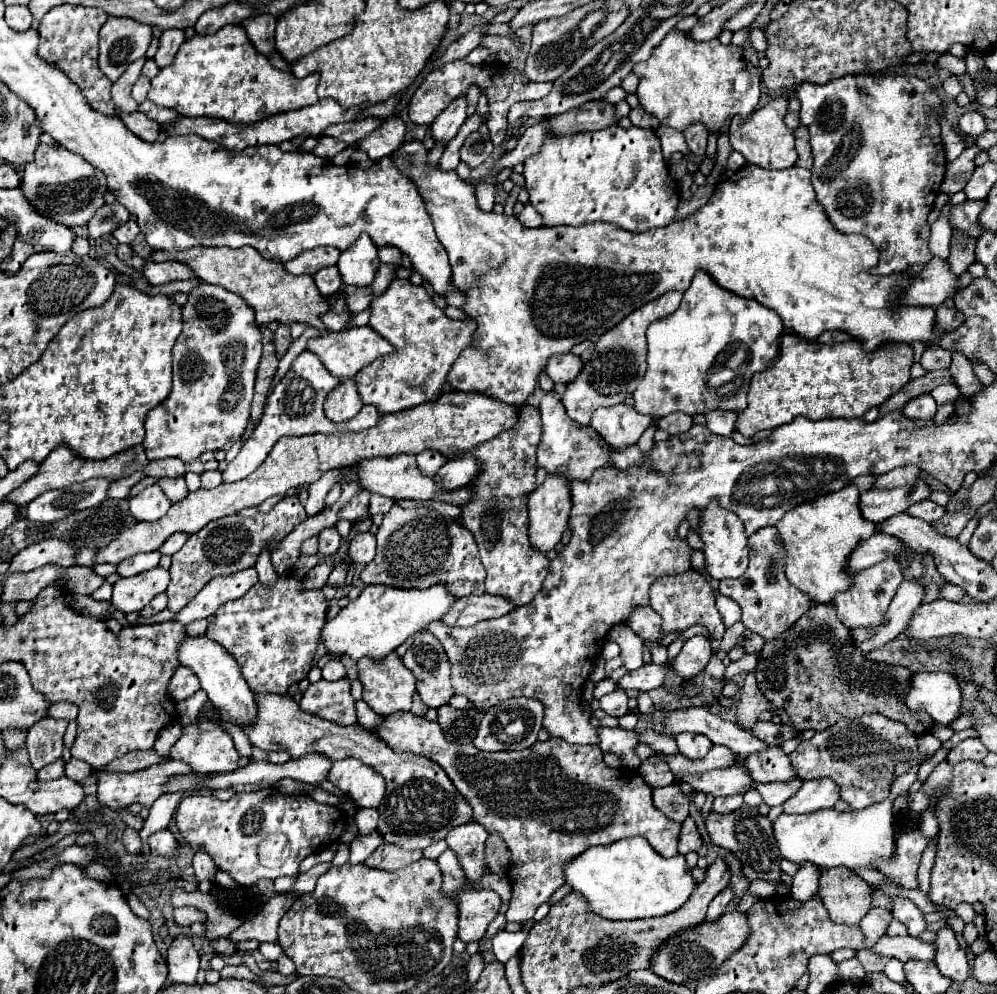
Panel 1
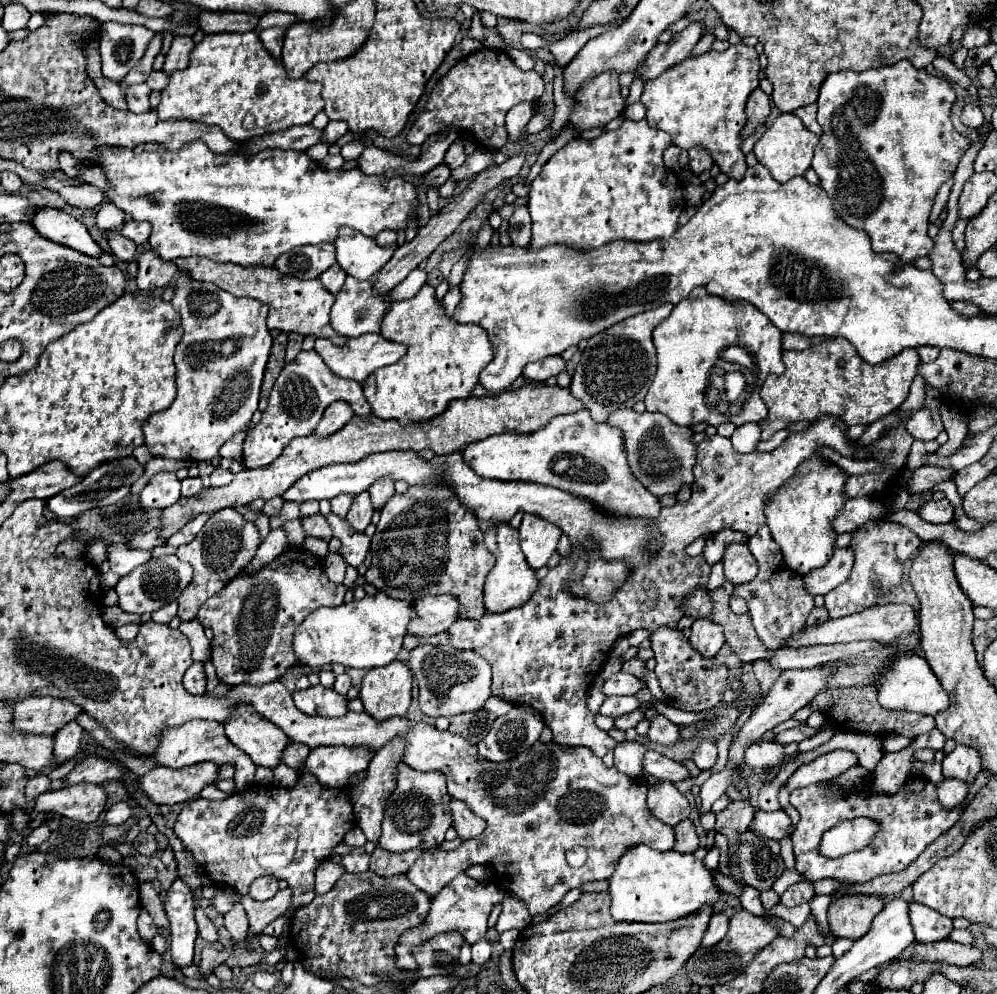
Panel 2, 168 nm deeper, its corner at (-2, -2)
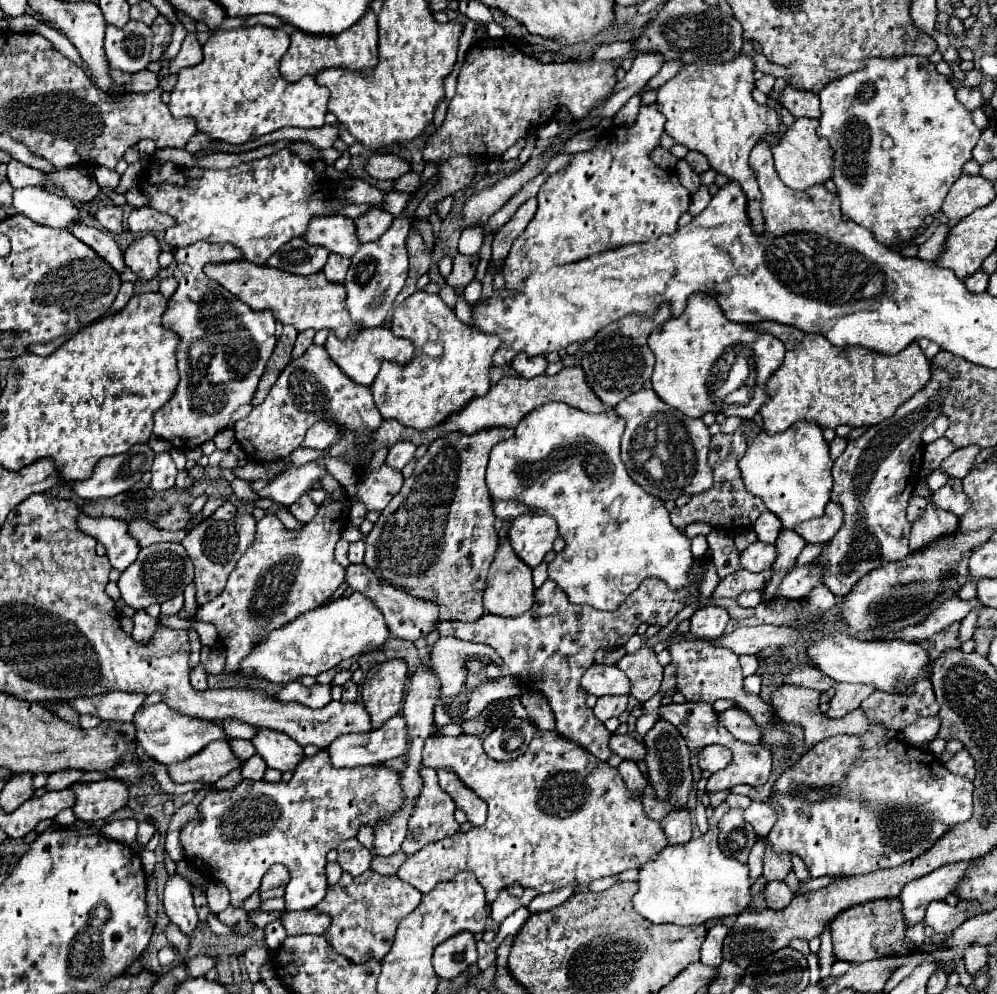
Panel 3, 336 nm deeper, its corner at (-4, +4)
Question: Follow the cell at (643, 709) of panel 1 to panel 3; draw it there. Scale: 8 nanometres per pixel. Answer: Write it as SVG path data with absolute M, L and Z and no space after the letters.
M658 720L654 728L644 736L646 746L646 766L648 766L648 780L654 788L654 796L658 800L670 802L674 808L686 808L690 790L692 790L692 770L690 770L690 750L680 736L680 732L666 720Z

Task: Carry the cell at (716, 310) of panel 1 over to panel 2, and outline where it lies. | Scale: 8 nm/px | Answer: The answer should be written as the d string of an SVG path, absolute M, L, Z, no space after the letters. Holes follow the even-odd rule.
M694 288L688 298L674 306L672 314L658 324L654 330L654 346L658 354L658 370L650 384L650 390L644 398L648 412L660 412L672 418L680 426L706 422L718 426L722 422L734 422L742 426L746 422L758 422L766 418L766 406L758 396L758 388L742 404L738 412L730 410L730 404L718 404L724 396L720 388L722 376L714 374L714 368L720 360L720 352L730 344L746 348L758 368L758 380L762 382L768 374L782 374L782 332L760 314L752 304L738 300L732 304L720 296L712 296L706 288ZM726 416L730 420L726 420Z

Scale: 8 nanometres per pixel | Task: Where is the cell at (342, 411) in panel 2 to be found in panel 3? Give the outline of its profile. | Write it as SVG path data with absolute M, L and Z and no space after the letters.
M318 422L318 424L314 424L314 426L306 432L302 446L314 448L314 450L326 450L326 448L330 448L338 438L340 438L340 432L336 430L336 426L334 426L332 422Z

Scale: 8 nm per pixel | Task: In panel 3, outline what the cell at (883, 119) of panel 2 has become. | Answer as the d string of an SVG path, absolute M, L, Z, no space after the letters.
M900 56L900 58L870 58L866 60L864 70L856 70L852 74L846 74L834 82L830 82L830 86L826 86L820 94L820 108L822 108L822 116L820 116L820 126L818 126L818 136L826 138L832 148L834 148L834 184L838 186L838 196L842 202L842 212L852 218L856 224L864 226L866 230L870 230L874 234L874 238L884 244L900 244L900 242L910 242L916 234L916 230L922 226L922 220L928 214L934 214L940 210L950 186L962 176L962 168L968 160L972 160L972 148L976 146L978 138L980 138L980 128L972 122L972 112L966 110L958 100L956 100L956 90L950 86L948 78L938 74L936 66L922 56Z

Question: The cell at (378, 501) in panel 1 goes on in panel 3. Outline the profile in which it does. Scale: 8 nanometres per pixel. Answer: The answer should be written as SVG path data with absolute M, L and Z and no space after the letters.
M396 442L388 450L386 464L396 468L396 470L402 470L414 458L414 450L416 450L416 446L412 442Z

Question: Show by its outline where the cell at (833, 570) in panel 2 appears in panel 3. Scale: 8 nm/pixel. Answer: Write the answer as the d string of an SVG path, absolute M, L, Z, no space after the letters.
M800 566L800 568L792 568L790 574L786 574L780 580L780 586L776 590L776 594L782 594L782 598L802 598L810 592L810 588L822 584L820 578L820 566Z

